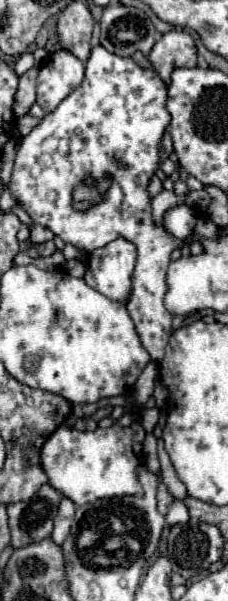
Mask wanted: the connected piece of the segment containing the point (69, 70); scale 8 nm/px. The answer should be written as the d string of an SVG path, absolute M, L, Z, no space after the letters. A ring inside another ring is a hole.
M56 51L48 57L48 63L40 67L36 103L46 111L54 111L70 91L74 91L84 79L84 63L68 51Z

